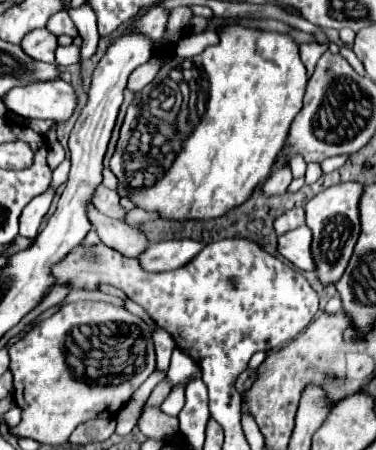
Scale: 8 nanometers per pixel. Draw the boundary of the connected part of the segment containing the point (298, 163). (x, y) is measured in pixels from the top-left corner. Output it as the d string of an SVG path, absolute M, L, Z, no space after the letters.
M292 155L289 161L289 166L291 168L293 178L300 178L305 175L307 164L301 155Z

